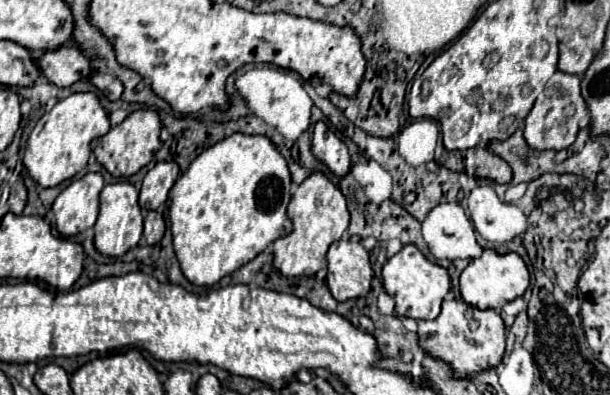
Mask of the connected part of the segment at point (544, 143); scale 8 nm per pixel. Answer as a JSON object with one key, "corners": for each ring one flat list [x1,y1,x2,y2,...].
{"corners":[[557,70,549,78,543,94,537,98,535,106,531,108,529,116,525,118,525,128,523,128,525,140,535,150,555,150,555,152,565,150,577,140,577,134,581,130,579,122,587,114,589,114,589,110,581,96,581,76]]}

